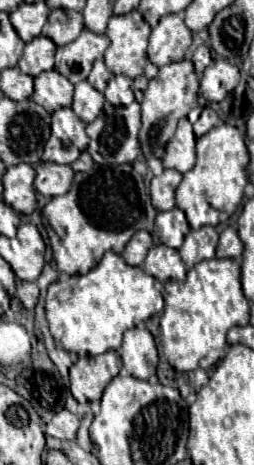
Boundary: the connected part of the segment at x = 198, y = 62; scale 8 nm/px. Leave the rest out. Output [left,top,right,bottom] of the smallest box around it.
[189,45,211,77]

